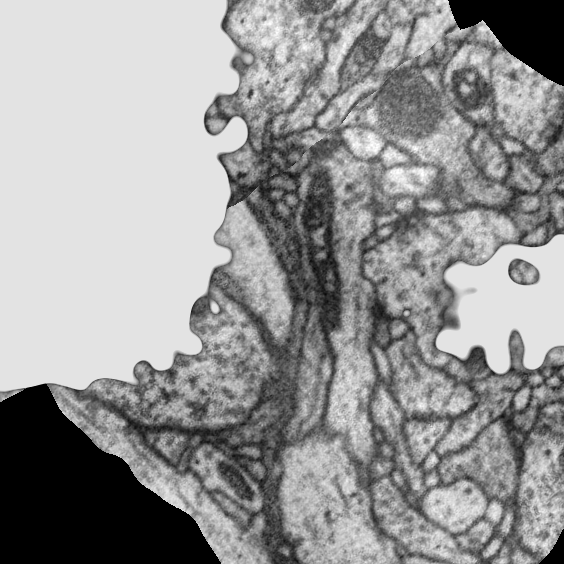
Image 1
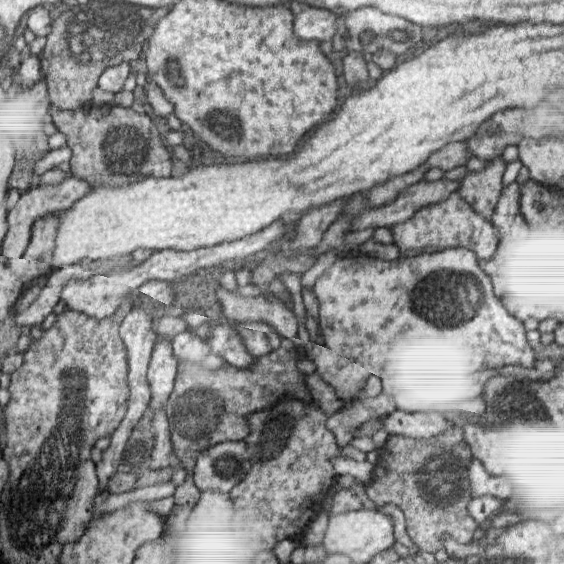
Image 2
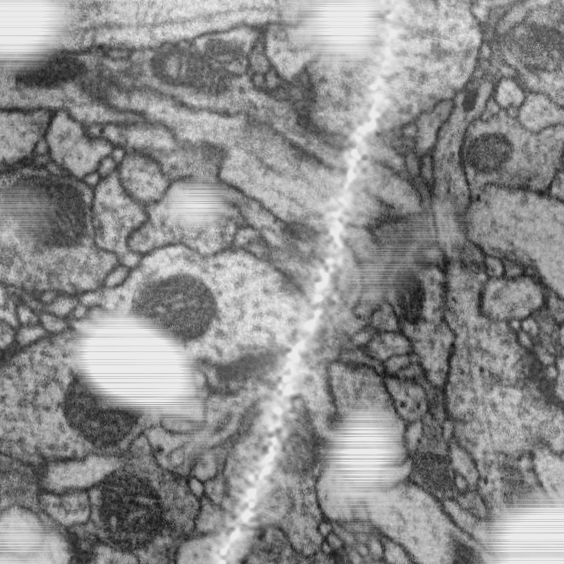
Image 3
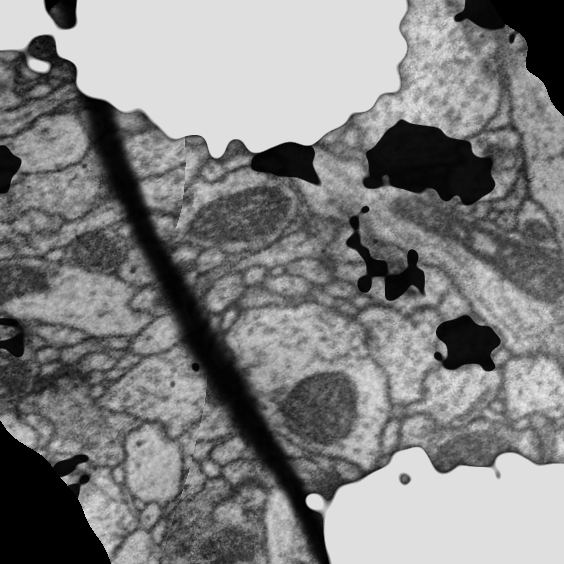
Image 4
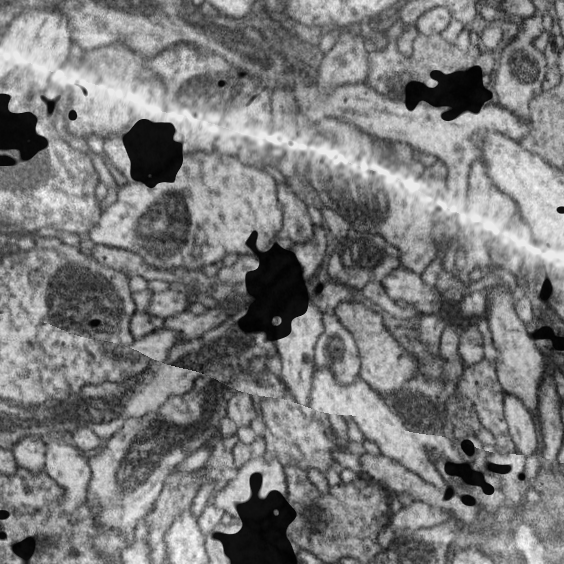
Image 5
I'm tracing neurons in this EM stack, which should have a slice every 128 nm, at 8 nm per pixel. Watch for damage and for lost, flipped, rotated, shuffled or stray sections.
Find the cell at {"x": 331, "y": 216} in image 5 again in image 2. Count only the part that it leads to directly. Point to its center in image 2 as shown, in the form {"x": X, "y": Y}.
{"x": 162, "y": 368}

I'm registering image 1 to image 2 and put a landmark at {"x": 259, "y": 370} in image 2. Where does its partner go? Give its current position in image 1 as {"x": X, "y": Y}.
{"x": 421, "y": 175}

